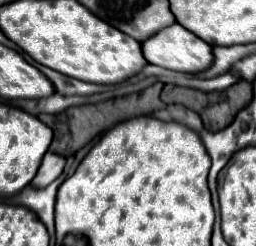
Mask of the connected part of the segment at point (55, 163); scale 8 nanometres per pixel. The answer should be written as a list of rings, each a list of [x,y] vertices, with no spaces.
[[[47,151],[45,157],[43,157],[43,163],[41,163],[41,167],[39,167],[39,171],[37,171],[37,175],[35,175],[35,179],[33,179],[31,183],[33,183],[37,189],[47,187],[49,183],[53,183],[53,181],[61,175],[63,167],[65,167],[65,157]]]

